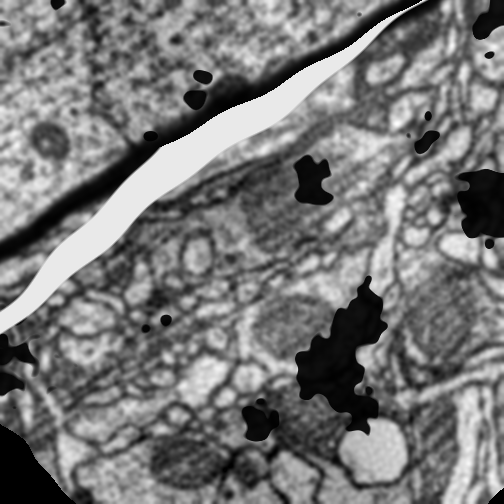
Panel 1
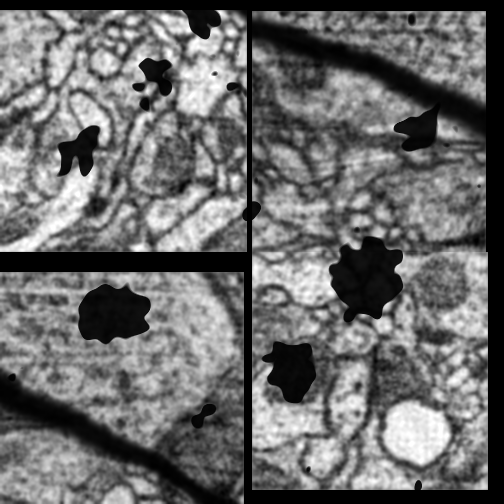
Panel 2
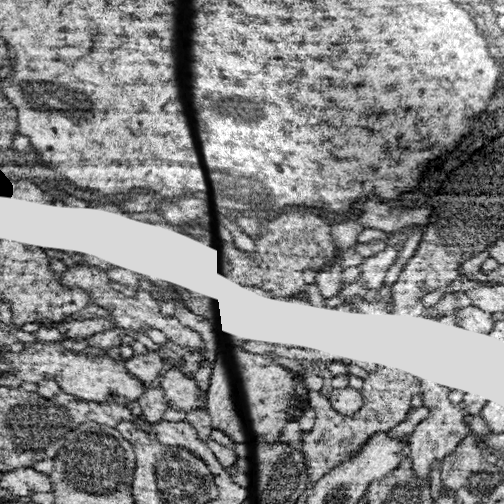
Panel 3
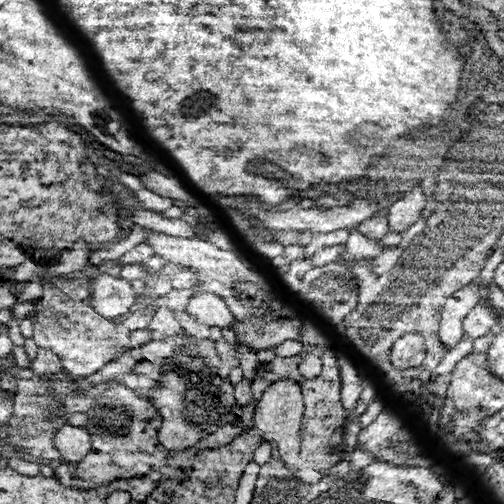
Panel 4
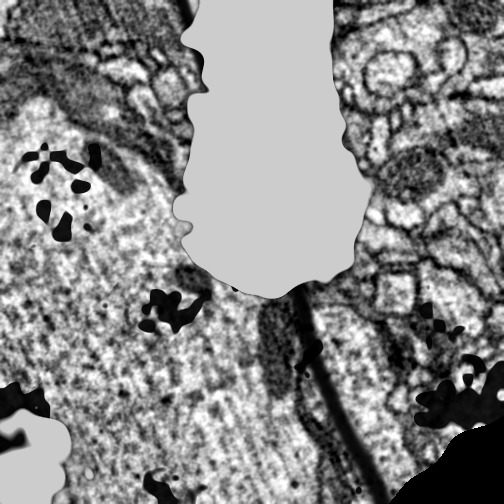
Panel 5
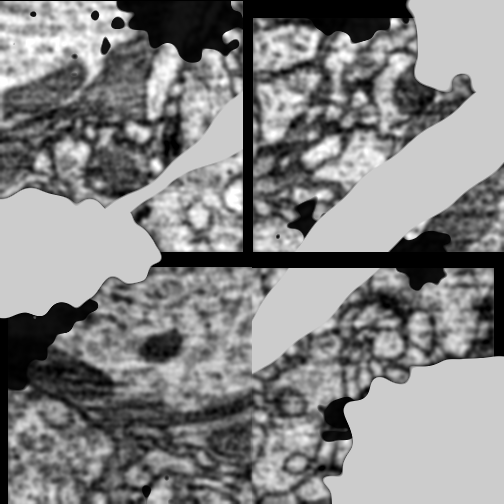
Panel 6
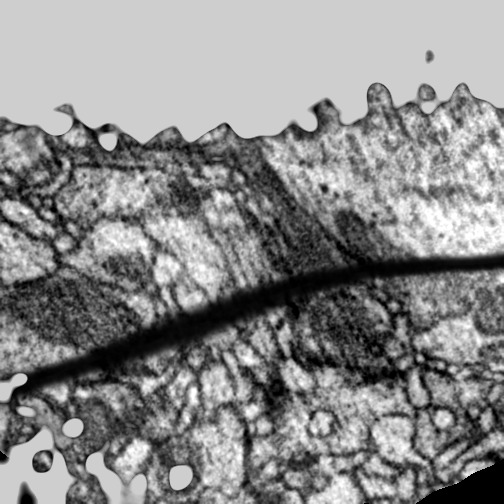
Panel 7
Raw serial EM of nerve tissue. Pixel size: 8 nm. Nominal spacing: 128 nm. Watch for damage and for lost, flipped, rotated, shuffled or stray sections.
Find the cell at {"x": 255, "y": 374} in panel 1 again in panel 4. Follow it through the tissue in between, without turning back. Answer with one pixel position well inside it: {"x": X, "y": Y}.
{"x": 206, "y": 308}

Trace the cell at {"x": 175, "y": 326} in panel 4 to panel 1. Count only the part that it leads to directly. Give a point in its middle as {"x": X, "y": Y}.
{"x": 228, "y": 398}

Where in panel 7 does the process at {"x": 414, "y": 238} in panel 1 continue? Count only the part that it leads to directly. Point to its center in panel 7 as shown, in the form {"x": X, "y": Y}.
{"x": 215, "y": 387}

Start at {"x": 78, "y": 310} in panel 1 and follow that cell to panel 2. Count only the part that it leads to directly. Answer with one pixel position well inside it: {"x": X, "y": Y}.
{"x": 285, "y": 203}

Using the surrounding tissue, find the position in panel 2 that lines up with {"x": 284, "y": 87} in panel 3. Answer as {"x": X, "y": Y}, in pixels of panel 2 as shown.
{"x": 25, "y": 345}

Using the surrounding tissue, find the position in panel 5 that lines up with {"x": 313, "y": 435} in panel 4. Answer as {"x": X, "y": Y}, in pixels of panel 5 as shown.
{"x": 411, "y": 34}

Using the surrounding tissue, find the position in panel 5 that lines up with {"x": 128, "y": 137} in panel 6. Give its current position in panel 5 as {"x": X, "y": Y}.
{"x": 133, "y": 83}

